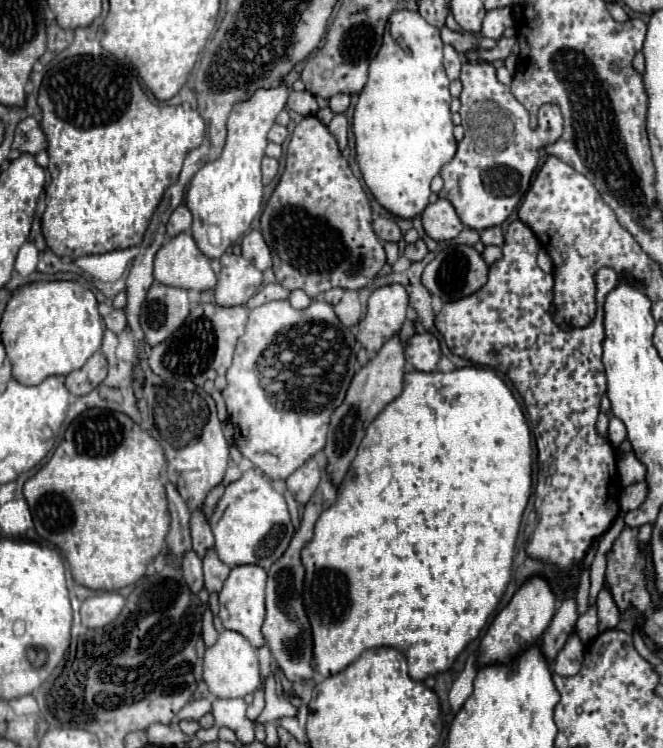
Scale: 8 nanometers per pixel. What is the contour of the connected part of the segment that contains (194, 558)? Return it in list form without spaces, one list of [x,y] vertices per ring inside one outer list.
[[[188,551],[188,553],[184,553],[184,557],[180,561],[180,567],[182,567],[184,579],[186,579],[188,587],[192,589],[192,593],[198,593],[204,587],[204,581],[202,581],[202,559],[194,551]]]

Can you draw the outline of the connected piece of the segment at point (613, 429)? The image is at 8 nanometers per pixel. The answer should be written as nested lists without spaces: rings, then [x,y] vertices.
[[[610,417],[610,427],[608,427],[608,437],[614,447],[618,447],[626,439],[626,425],[618,417]]]

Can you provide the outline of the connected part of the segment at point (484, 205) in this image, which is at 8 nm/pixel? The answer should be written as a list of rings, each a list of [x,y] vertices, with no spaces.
[[[466,61],[462,65],[460,81],[464,85],[464,89],[460,93],[460,101],[462,101],[460,115],[462,115],[462,125],[464,125],[466,133],[464,133],[464,139],[458,143],[458,151],[456,151],[454,159],[450,163],[446,163],[440,171],[440,175],[444,179],[440,197],[448,199],[452,203],[452,207],[456,209],[456,213],[464,225],[468,225],[474,231],[482,231],[488,227],[502,225],[510,217],[510,213],[520,205],[520,201],[524,199],[524,195],[532,183],[534,171],[540,163],[540,149],[544,149],[548,143],[558,141],[558,137],[562,135],[562,115],[560,115],[558,105],[545,104],[538,112],[537,128],[532,129],[528,125],[526,107],[520,105],[516,101],[516,97],[510,93],[510,89],[496,79],[496,69],[492,63]]]

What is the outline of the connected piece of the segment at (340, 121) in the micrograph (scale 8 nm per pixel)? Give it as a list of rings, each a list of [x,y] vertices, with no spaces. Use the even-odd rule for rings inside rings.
[[[336,113],[334,119],[328,123],[328,129],[330,129],[330,133],[336,137],[340,149],[344,149],[344,147],[346,147],[346,133],[348,133],[346,115],[344,115],[344,113]]]

